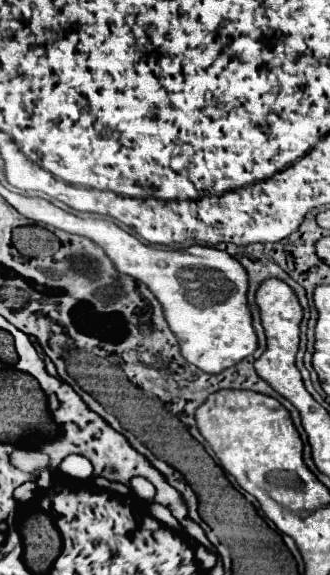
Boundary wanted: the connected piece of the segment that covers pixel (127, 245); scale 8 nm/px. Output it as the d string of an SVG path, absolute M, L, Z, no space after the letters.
M91 230L91 240L105 248L115 268L149 286L165 310L165 320L175 332L185 360L199 370L219 374L257 350L257 334L247 304L247 270L225 250L195 244L191 254L183 250L159 250L145 246L133 234Z

